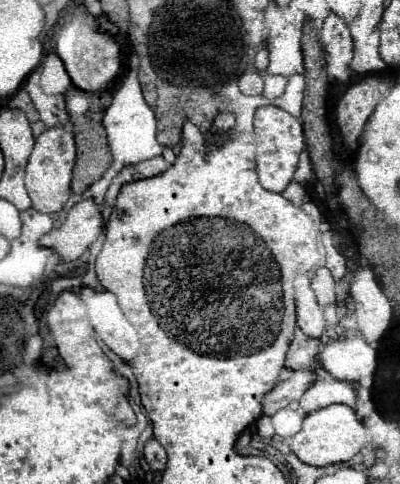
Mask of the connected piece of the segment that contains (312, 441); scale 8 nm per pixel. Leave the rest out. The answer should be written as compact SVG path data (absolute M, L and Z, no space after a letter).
M329 404L305 416L303 430L287 440L291 450L311 466L329 466L335 462L347 462L367 444L367 428L355 416L355 410L347 404Z

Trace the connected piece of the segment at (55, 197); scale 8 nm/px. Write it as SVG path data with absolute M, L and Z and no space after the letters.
M51 126L45 128L35 138L35 148L29 156L27 168L25 168L25 188L31 198L31 206L37 212L57 212L63 208L71 194L71 170L75 164L75 138L65 126Z

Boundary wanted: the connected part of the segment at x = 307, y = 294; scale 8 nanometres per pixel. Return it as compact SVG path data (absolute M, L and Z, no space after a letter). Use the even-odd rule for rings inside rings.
M299 278L295 284L295 298L297 298L297 324L309 338L323 338L325 336L325 316L323 308L317 304L315 294L309 286L309 278Z

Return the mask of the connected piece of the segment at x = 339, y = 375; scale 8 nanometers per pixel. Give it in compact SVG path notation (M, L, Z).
M345 335L339 340L329 340L319 356L321 366L337 380L357 382L363 376L371 376L375 370L375 350L363 342L360 335Z

